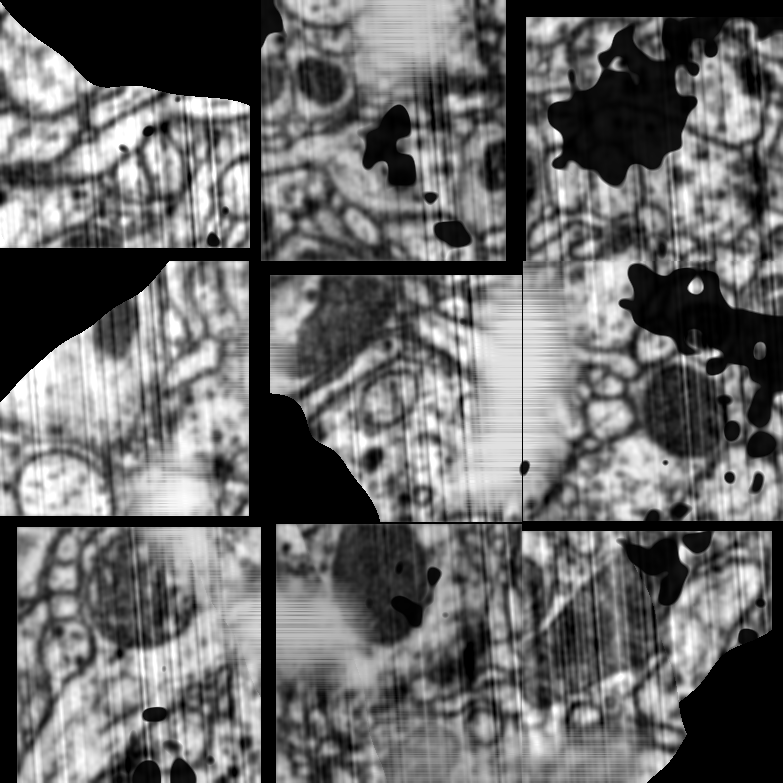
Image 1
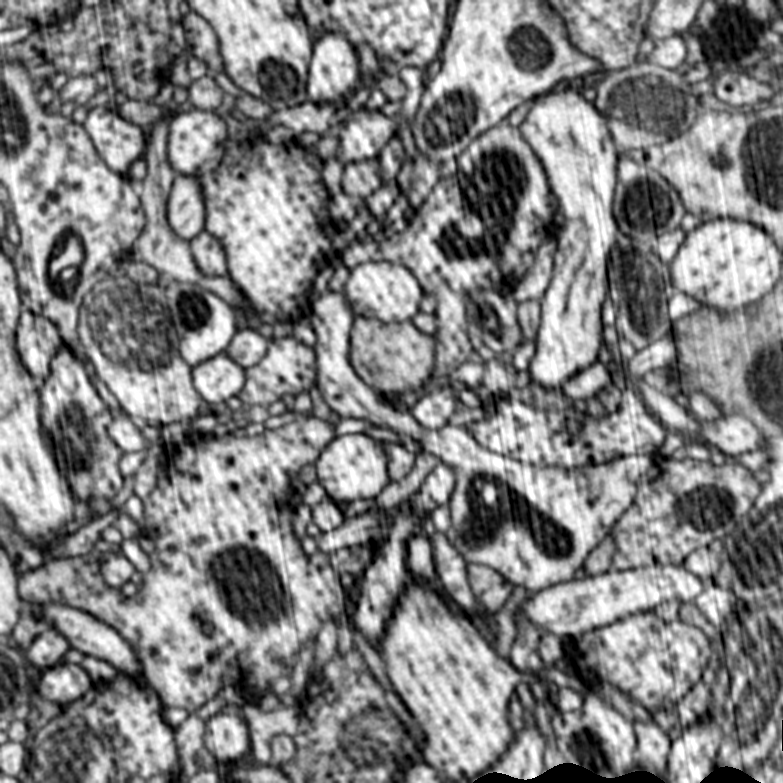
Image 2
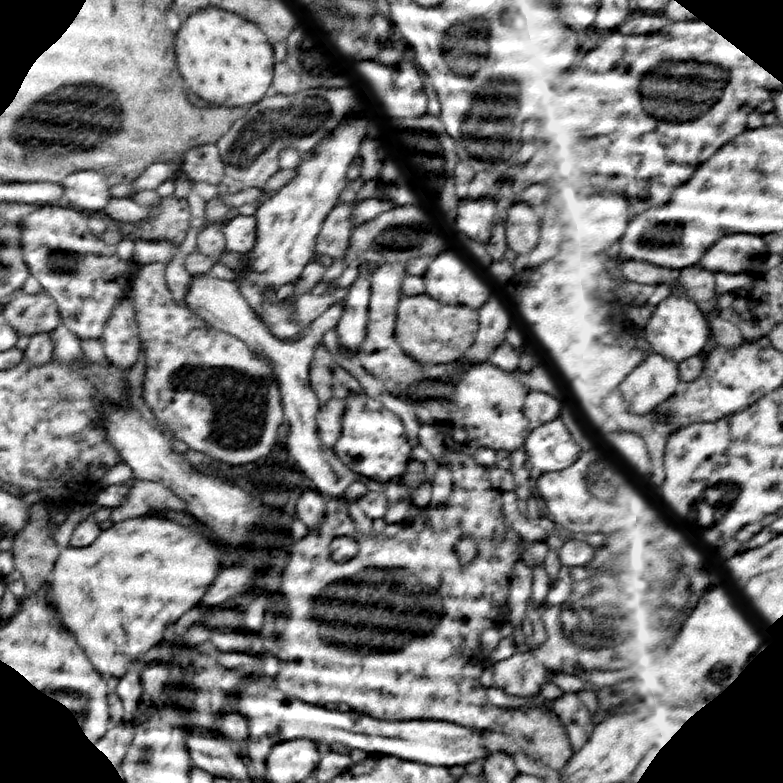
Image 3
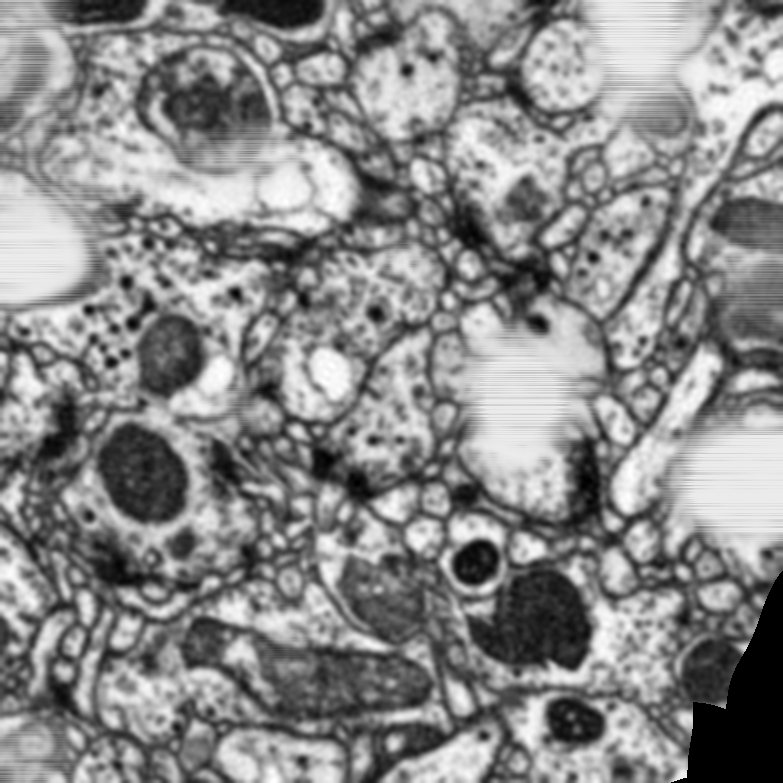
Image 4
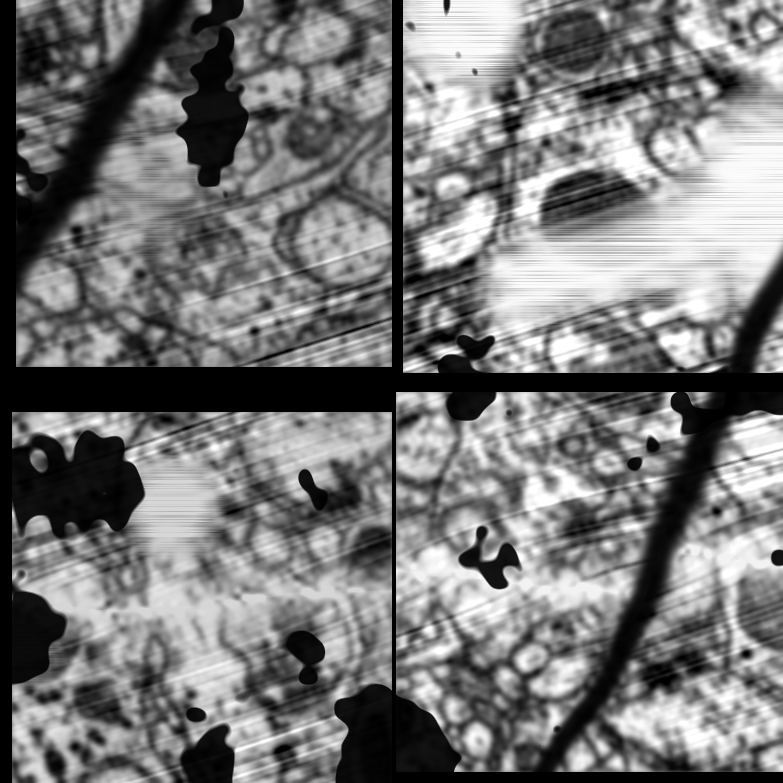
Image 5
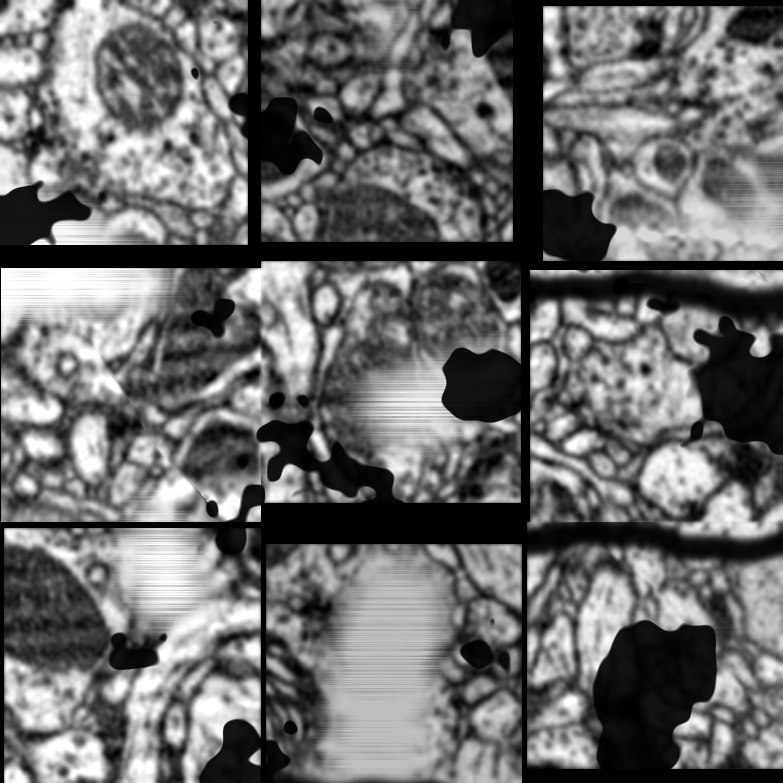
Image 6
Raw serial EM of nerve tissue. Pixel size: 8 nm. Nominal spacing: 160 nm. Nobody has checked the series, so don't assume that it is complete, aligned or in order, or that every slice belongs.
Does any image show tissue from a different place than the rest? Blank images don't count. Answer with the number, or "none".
none

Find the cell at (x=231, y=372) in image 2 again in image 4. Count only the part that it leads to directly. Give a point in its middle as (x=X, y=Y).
(x=424, y=535)

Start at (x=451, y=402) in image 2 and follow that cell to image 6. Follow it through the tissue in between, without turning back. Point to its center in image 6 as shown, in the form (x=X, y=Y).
(x=536, y=561)

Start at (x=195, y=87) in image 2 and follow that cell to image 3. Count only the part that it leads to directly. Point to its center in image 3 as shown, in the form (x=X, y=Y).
(x=698, y=282)

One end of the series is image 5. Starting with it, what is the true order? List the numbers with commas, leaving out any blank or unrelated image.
5, 4, 1, 6, 3, 2

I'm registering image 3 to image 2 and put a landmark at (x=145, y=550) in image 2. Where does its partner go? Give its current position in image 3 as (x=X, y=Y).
(x=496, y=646)

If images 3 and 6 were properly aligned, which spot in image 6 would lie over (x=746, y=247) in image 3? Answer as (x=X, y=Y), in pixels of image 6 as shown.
(x=473, y=611)

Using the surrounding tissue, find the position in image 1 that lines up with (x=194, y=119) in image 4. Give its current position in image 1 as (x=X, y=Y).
(x=157, y=584)

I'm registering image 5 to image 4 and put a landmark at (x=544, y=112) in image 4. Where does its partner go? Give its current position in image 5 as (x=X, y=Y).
(x=283, y=252)

